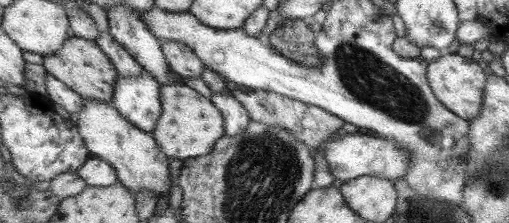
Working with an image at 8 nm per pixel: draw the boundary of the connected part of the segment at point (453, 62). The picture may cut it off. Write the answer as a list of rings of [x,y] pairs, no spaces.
[[[450,53],[430,63],[428,76],[433,92],[446,107],[450,108],[450,111],[465,120],[473,120],[481,114],[488,75],[484,73],[484,69],[478,65],[476,60]]]

